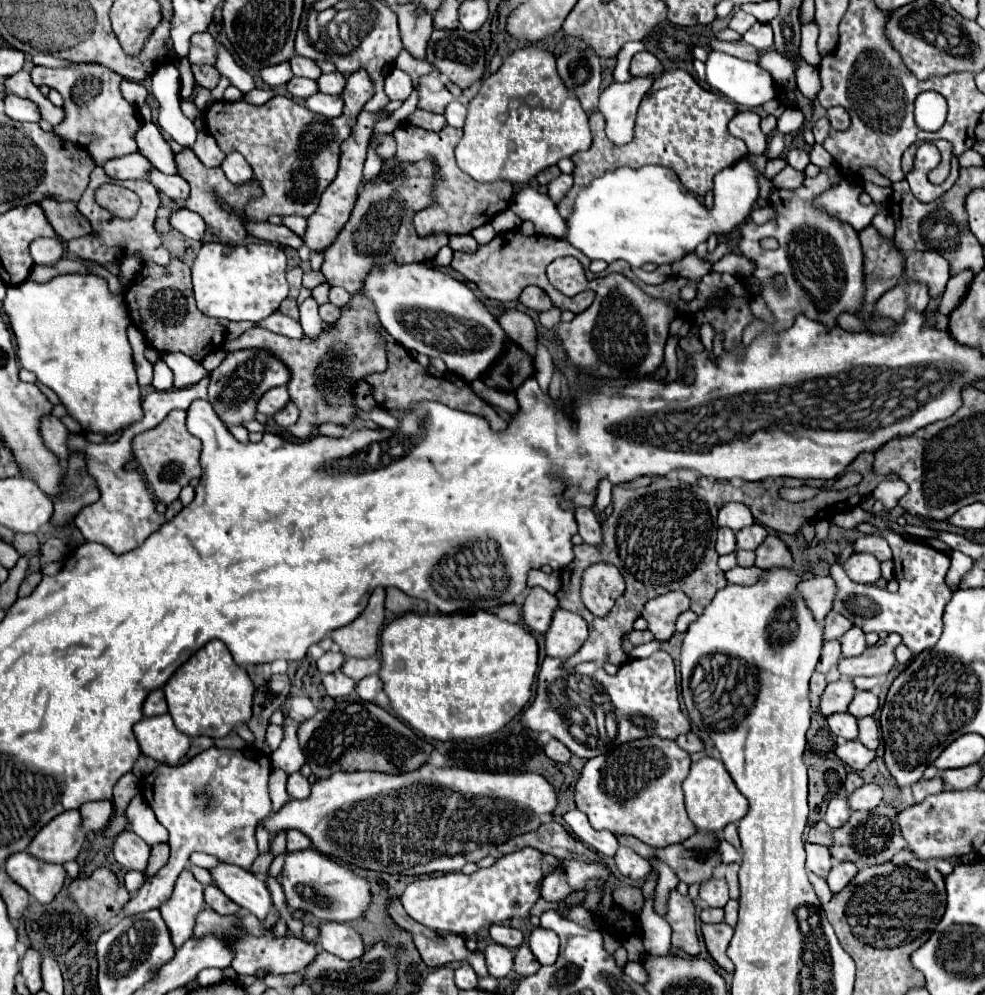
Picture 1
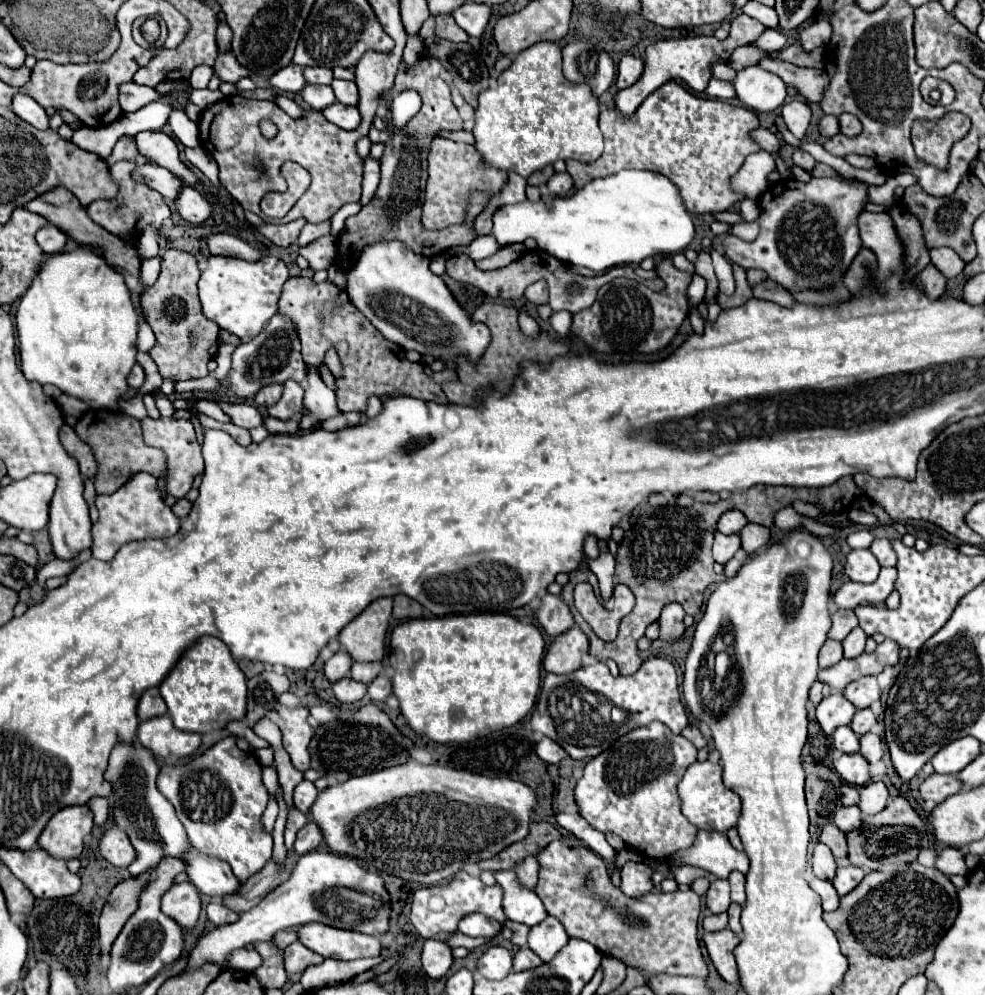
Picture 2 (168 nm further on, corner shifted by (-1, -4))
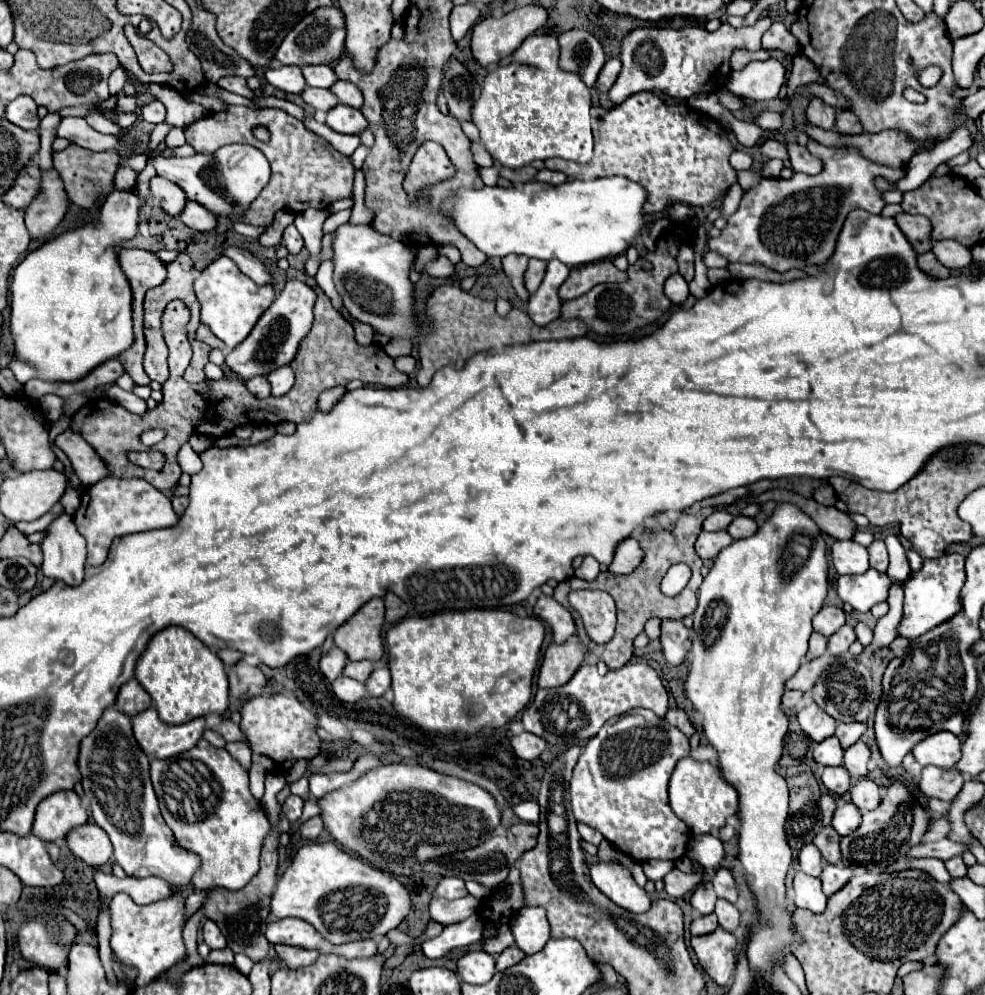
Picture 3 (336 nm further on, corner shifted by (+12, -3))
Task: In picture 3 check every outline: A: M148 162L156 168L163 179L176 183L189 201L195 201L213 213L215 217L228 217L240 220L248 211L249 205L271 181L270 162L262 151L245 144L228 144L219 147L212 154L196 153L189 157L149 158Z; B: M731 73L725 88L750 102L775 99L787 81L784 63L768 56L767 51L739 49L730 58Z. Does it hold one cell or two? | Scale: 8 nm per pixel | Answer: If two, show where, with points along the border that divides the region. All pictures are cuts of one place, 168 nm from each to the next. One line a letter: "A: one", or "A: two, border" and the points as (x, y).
A: one
B: two, border (768, 57), (752, 60), (741, 69), (731, 70)

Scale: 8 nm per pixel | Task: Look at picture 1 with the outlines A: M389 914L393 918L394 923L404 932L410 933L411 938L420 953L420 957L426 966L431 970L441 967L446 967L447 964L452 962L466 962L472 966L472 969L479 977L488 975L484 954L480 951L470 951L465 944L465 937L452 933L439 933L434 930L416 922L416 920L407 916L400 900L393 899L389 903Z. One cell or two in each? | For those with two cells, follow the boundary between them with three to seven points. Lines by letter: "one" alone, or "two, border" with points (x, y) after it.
A: one

